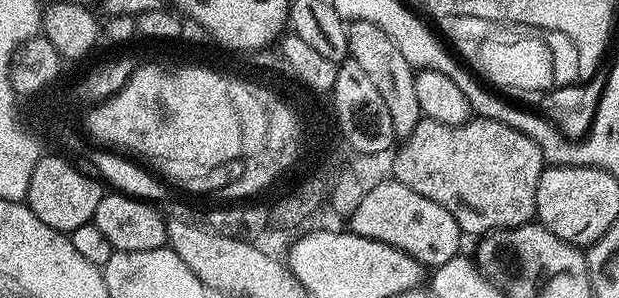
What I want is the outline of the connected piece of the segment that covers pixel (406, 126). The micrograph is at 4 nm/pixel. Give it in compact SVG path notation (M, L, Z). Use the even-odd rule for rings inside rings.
M362 20L352 21L348 25L347 46L349 56L359 62L359 66L371 77L371 82L379 89L383 103L387 106L387 111L391 114L391 122L395 125L395 134L398 138L409 136L415 126L423 119L419 110L419 101L415 95L415 69L399 54L395 47L395 42L379 30L379 26L371 26L371 22Z

